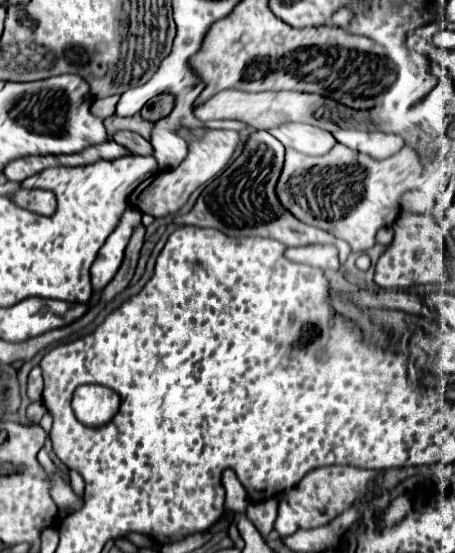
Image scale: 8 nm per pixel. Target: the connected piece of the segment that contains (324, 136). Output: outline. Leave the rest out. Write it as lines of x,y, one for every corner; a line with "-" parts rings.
286,123
268,133
274,135
284,147
296,149
312,157
324,155
336,145
336,139
328,131
316,129
314,125
304,125
304,123

